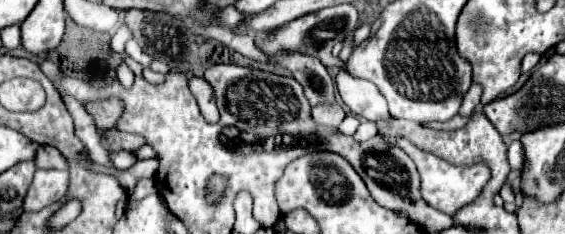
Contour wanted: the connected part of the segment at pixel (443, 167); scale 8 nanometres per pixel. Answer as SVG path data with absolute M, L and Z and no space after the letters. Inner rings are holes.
M399 140L399 146L413 160L416 165L417 172L421 174L421 196L425 202L429 202L429 206L453 216L461 206L473 202L479 194L481 188L487 184L489 176L489 168L485 164L475 164L475 166L453 166L449 162L431 154L420 150L406 140Z

